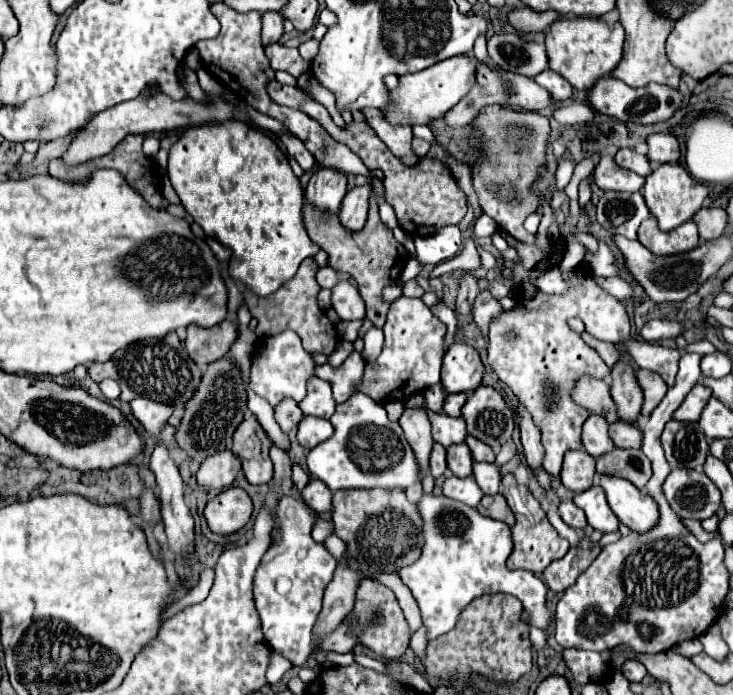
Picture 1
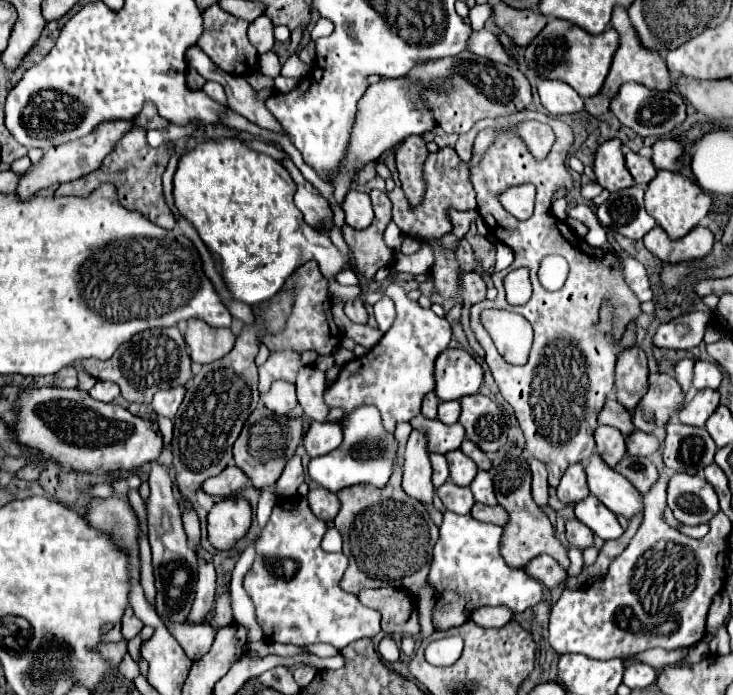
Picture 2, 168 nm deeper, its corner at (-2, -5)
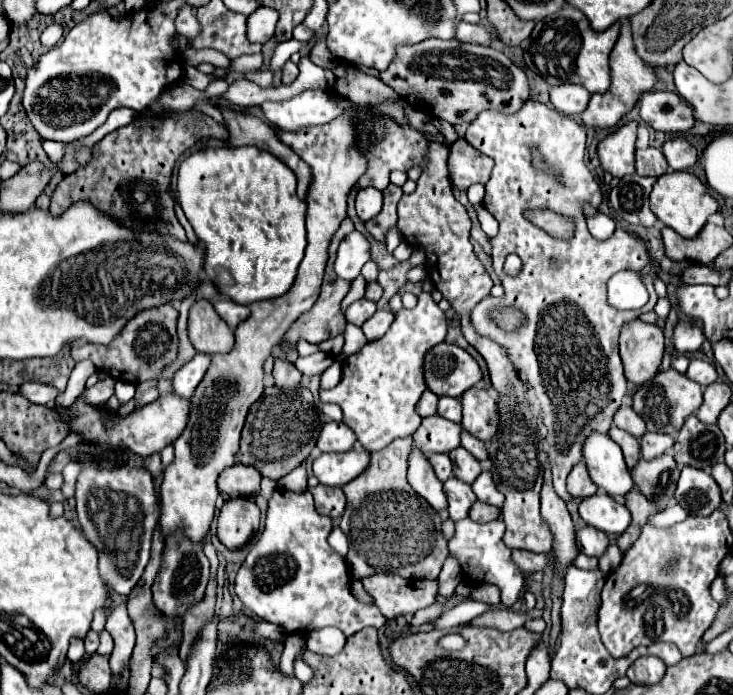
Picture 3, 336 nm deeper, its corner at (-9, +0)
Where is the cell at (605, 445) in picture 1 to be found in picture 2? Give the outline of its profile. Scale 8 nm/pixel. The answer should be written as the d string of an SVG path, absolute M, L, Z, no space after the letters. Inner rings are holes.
M598 426L594 432L594 438L596 438L596 452L604 458L604 462L610 468L616 468L616 464L626 454L622 432L612 426Z

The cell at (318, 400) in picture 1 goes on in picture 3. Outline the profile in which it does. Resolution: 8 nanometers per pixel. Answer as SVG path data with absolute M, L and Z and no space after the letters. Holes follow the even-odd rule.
M319 351L319 353L315 353L315 355L309 355L309 357L299 357L297 361L295 361L295 367L303 373L303 375L307 375L307 377L313 377L313 375L321 375L327 367L331 367L333 365L333 355L329 355L329 353L323 353L323 351Z

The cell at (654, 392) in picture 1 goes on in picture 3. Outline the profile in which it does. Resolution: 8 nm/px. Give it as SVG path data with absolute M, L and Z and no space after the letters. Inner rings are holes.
M673 367L667 371L659 371L647 385L639 387L633 397L633 409L647 423L647 431L667 433L671 437L679 433L685 417L689 417L701 403L703 403L703 387L691 381L687 375L675 371Z

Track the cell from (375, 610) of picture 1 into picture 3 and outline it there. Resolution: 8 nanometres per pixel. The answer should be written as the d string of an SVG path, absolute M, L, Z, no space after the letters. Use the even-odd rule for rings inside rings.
M379 573L365 577L361 583L387 621L399 615L415 615L415 611L433 605L437 595L437 581L411 581Z

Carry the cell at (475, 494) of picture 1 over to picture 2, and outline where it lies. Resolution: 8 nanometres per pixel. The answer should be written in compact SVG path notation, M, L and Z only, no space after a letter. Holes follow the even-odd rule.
M450 480L444 482L440 488L436 488L436 494L440 496L444 508L454 514L470 514L472 506L474 506L474 496L472 496L470 488L460 488L460 486L452 484Z

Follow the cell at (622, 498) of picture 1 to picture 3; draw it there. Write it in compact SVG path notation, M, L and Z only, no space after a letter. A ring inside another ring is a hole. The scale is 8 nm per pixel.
M591 433L583 445L583 459L591 481L605 493L625 497L635 487L619 445L607 435Z

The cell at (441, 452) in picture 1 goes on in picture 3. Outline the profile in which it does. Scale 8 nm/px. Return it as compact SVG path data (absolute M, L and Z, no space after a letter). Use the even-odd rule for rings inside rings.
M435 453L429 457L431 465L433 465L433 471L435 475L441 479L441 481L447 481L451 475L453 475L453 463L449 459L449 455L445 453Z

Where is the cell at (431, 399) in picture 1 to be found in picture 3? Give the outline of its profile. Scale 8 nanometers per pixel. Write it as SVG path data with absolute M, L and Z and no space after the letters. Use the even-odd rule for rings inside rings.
M425 391L423 397L419 399L419 405L417 405L417 413L421 417L429 417L429 415L437 415L437 401L439 397L433 393L433 391Z

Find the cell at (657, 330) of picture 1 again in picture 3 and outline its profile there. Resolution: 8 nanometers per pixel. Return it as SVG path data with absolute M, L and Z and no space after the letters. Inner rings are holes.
M681 319L677 325L675 325L675 331L673 331L673 347L679 351L679 353L687 353L687 351L697 351L705 341L705 335L701 331L701 327L691 321L691 319Z

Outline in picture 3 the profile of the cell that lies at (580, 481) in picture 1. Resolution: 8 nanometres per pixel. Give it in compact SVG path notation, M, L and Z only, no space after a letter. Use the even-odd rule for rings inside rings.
M583 461L577 463L573 467L573 471L569 473L569 477L567 477L567 491L573 497L579 497L579 499L585 499L585 497L597 493L597 485L591 481L591 477L589 477L587 467L585 467Z

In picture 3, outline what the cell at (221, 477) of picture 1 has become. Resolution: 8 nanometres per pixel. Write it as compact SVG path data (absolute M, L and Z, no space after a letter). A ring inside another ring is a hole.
M241 463L227 467L217 479L219 491L227 493L231 497L255 495L255 493L259 493L259 483L261 483L261 475L255 469L241 465Z

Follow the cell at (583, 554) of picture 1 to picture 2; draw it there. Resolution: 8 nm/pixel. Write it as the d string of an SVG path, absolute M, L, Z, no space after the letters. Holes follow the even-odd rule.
M546 554L536 556L532 562L528 562L528 566L524 568L524 572L526 572L530 578L546 584L550 590L556 588L556 586L562 586L564 580L568 578L566 570L560 568L560 564L558 564L554 558L546 556Z

